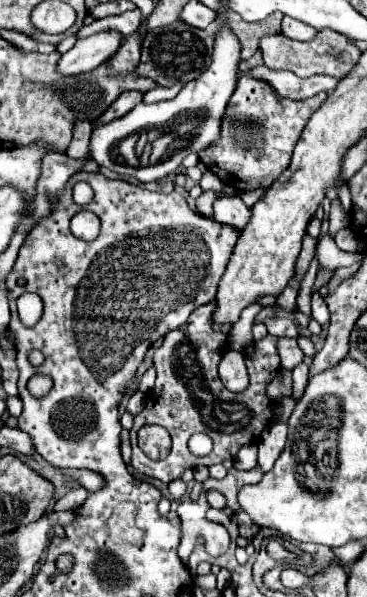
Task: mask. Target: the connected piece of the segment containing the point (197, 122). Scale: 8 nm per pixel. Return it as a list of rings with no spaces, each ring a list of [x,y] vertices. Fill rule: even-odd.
[[[224,27],[216,37],[212,65],[206,73],[202,73],[196,81],[190,81],[172,101],[162,101],[162,103],[152,103],[152,105],[138,103],[128,115],[94,127],[92,135],[90,135],[90,157],[100,167],[108,167],[110,171],[116,171],[120,175],[136,177],[140,183],[158,181],[158,179],[170,175],[182,163],[186,153],[198,153],[198,151],[206,149],[210,143],[214,143],[214,139],[218,139],[218,131],[220,131],[220,123],[222,123],[222,111],[226,109],[226,103],[228,103],[228,99],[236,87],[238,65],[240,65],[240,43],[238,43],[238,39],[234,39],[234,33],[230,33],[230,29]],[[142,131],[174,133],[172,147],[168,147],[166,153],[162,151],[160,161],[154,165],[130,167],[126,163],[118,163],[116,161],[118,157],[112,155],[112,149],[116,149],[124,137],[134,135],[134,133],[142,133]]]

